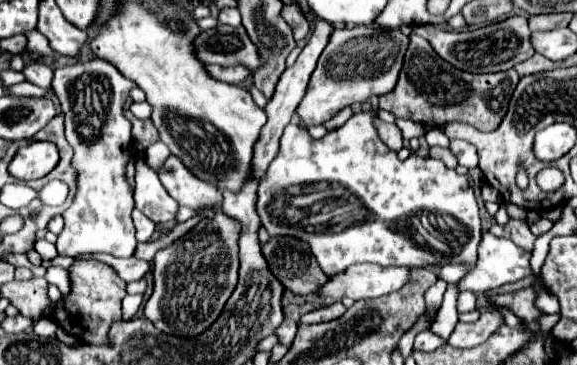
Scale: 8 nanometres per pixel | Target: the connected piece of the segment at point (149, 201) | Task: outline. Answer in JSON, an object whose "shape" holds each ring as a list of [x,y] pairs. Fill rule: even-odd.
{"shape":[[[138,157],[136,161],[136,189],[134,189],[136,207],[154,223],[174,221],[178,213],[178,203],[166,193],[154,169]]]}

